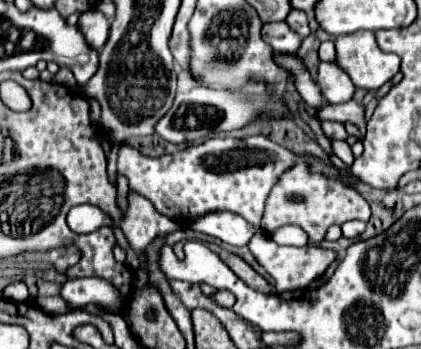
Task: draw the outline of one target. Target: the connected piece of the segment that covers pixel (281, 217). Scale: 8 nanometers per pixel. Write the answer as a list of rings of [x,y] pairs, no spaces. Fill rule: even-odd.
[[[298,161],[290,171],[280,177],[276,187],[272,189],[266,201],[261,227],[272,233],[284,225],[298,225],[306,231],[308,243],[316,245],[324,239],[328,227],[342,225],[350,219],[370,219],[370,205],[366,203],[366,199],[362,199],[362,195],[358,195],[352,187],[346,187],[336,179],[326,179],[326,175],[314,175],[314,171],[310,171],[304,161]],[[294,197],[298,199],[294,201]]]

